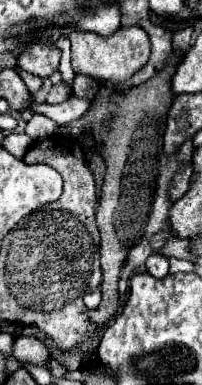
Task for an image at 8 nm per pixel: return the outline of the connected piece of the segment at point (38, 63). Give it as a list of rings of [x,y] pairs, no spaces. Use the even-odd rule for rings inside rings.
[[[31,46],[17,58],[17,66],[23,68],[25,72],[47,78],[59,68],[59,60],[61,60],[61,50],[49,46]]]

